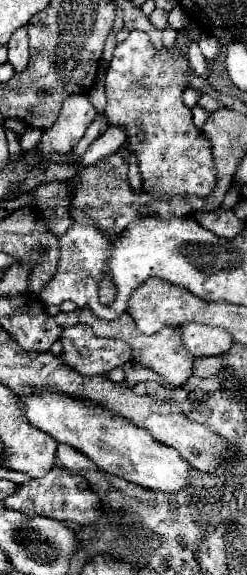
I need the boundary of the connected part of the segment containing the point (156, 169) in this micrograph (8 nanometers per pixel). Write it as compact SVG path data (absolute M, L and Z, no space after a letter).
M131 30L129 36L115 48L107 66L105 116L111 126L119 126L127 134L127 148L137 156L139 174L143 180L143 192L153 198L173 196L197 196L207 198L217 184L217 170L213 164L213 152L209 140L191 120L191 110L183 104L183 92L189 84L189 60L187 52L177 48L157 50L149 36L139 30Z

